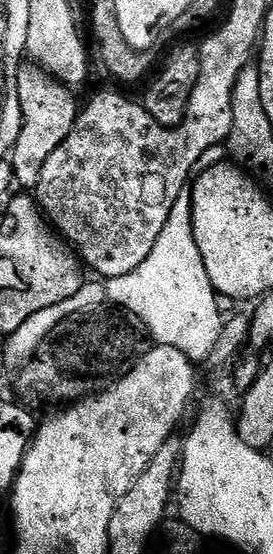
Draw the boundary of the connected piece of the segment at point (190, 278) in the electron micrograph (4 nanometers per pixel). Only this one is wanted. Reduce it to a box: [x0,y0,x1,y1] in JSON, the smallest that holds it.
[104,192,223,364]

